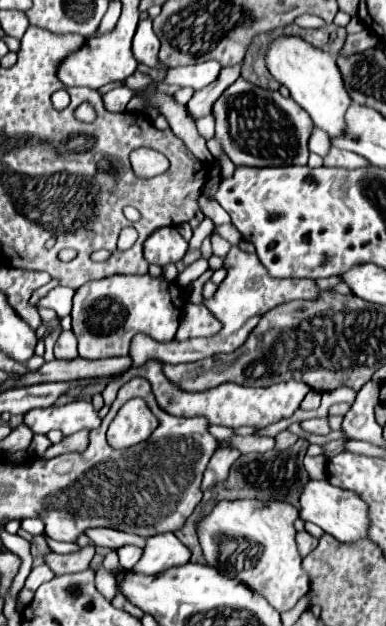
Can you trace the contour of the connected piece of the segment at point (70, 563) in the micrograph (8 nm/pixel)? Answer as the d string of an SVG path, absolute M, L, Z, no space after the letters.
M89 544L89 546L81 548L81 552L77 552L77 554L55 554L55 552L51 552L51 554L47 554L45 562L55 572L55 576L61 576L61 574L87 570L93 556L95 556L95 548Z

